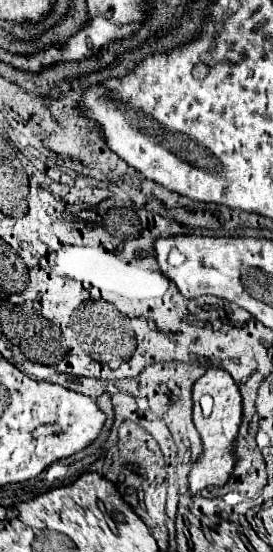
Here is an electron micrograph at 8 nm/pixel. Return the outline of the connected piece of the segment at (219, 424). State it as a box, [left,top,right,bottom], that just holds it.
[189,368,241,494]

